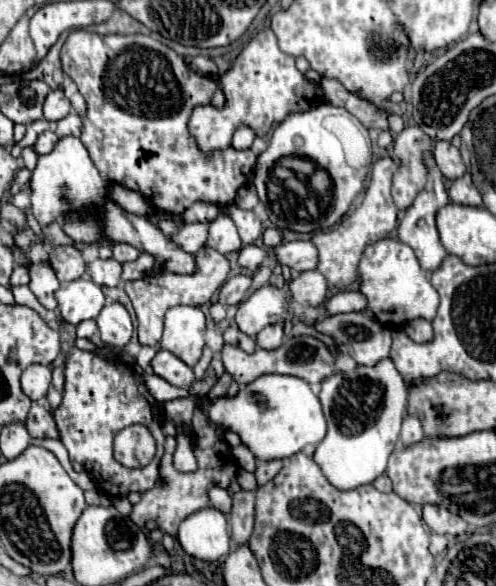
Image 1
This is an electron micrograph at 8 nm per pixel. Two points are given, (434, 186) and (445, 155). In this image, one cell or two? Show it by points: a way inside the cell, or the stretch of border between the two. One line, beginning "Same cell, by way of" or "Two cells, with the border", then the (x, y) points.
Two cells, with the border (432, 151), (437, 166), (439, 167), (439, 170), (442, 172), (442, 175), (444, 176), (444, 179), (446, 181)

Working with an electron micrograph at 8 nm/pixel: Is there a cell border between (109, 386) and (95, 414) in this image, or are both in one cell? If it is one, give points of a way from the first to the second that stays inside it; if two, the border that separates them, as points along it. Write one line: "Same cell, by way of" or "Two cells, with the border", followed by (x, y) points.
Same cell, by way of (99, 406)

